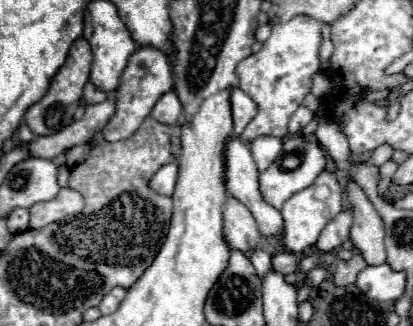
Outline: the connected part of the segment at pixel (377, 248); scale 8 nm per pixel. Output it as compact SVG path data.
M351 182L347 186L349 202L353 206L353 226L351 226L351 242L361 252L363 260L369 266L379 266L385 262L385 246L383 246L383 220L365 196L365 192Z

